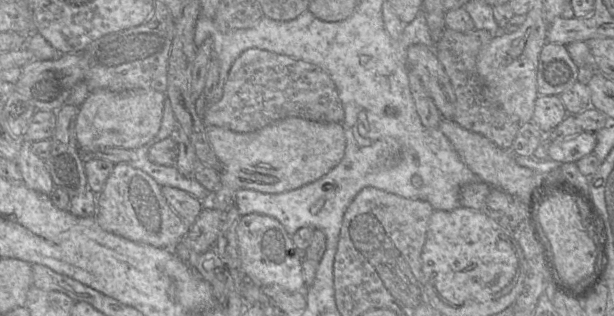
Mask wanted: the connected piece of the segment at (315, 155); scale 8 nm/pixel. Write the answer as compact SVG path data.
M286 117L253 132L238 133L225 127L206 126L207 138L222 164L220 188L211 193L209 208L225 213L234 203L236 192L245 189L261 193L280 194L317 181L342 160L346 138L342 124L317 122L301 117Z

